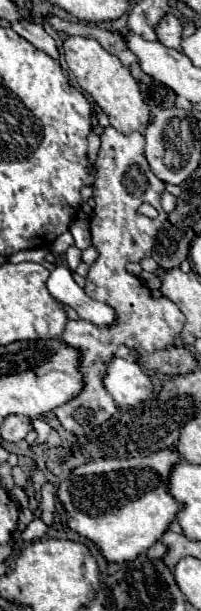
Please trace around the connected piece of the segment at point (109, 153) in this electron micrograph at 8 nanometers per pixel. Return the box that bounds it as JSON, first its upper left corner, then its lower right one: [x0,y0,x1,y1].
[54,127,184,433]

